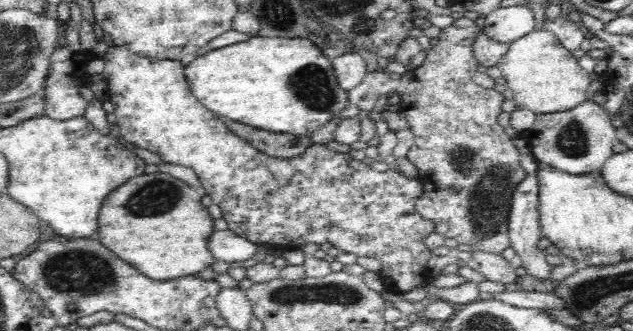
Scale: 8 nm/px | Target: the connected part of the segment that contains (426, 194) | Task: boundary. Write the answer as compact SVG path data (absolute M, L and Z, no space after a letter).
M464 16L455 19L450 26L441 30L421 66L406 71L399 80L391 79L383 70L368 72L363 82L348 93L347 107L355 106L361 111L371 111L381 96L397 94L400 99L399 111L405 114L408 129L415 137L415 143L407 154L422 184L421 194L415 199L415 212L432 220L433 231L447 240L469 244L473 251L502 253L510 248L508 227L513 194L528 174L521 166L515 142L505 134L505 128L497 120L499 114L503 114L503 102L506 99L502 93L483 88L471 79L478 66L473 42L481 32L481 25L477 21Z

